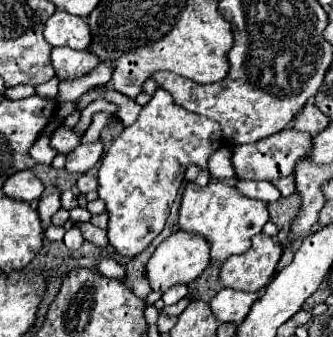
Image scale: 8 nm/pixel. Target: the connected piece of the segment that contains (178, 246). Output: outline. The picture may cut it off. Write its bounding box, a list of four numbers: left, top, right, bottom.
[146,230,210,292]

